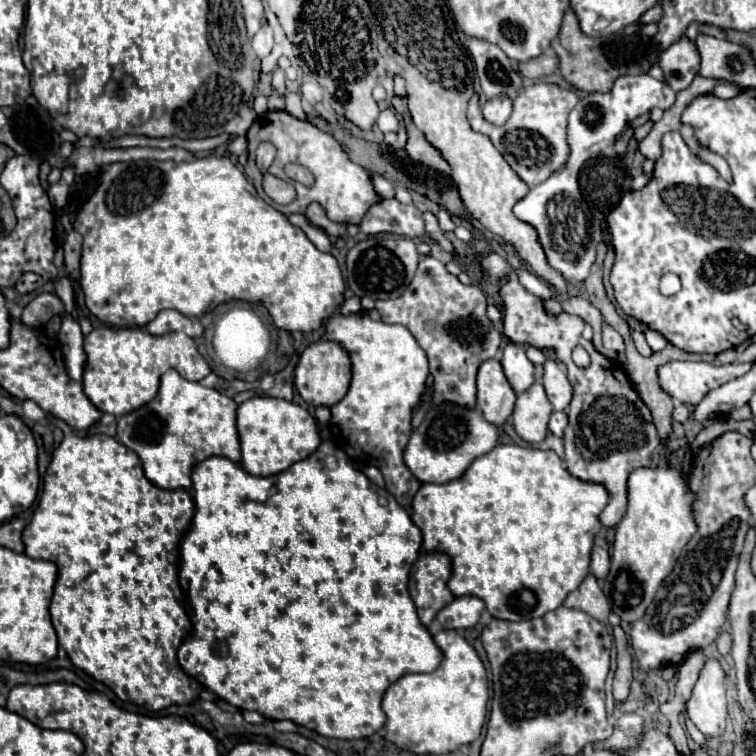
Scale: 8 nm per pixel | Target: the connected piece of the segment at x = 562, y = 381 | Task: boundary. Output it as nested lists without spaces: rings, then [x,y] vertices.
[[[556,360],[544,362],[544,390],[556,410],[564,410],[572,400],[572,386]]]

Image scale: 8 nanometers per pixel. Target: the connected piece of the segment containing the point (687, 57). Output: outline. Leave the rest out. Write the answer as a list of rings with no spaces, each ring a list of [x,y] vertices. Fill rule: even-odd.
[[[686,36],[682,40],[674,42],[668,50],[664,50],[660,54],[660,68],[664,72],[664,82],[674,92],[688,88],[700,68],[700,56],[698,56],[696,46],[692,42],[688,42]]]

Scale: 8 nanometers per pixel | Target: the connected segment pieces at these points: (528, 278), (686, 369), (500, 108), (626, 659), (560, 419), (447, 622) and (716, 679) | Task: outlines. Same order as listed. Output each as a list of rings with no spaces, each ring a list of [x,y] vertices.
[[[518,268],[518,270],[516,270],[516,276],[518,276],[520,284],[522,284],[528,292],[532,292],[534,296],[538,296],[538,298],[550,298],[550,288],[548,288],[548,284],[542,282],[538,276],[534,276],[530,270]]]
[[[670,362],[660,366],[662,390],[682,404],[698,404],[712,388],[728,380],[744,376],[752,364],[724,364],[714,366],[708,362]]]
[[[490,98],[490,100],[484,104],[484,108],[482,108],[484,118],[486,118],[488,122],[496,124],[496,126],[504,124],[504,122],[508,120],[510,112],[512,112],[512,102],[510,102],[510,98]]]
[[[614,626],[614,642],[618,650],[618,668],[616,668],[616,678],[614,678],[614,698],[616,702],[626,700],[630,682],[632,682],[632,656],[628,652],[628,642],[626,634],[620,626]]]
[[[552,412],[548,428],[550,428],[550,432],[552,432],[554,436],[562,438],[562,432],[564,432],[566,424],[568,424],[568,416],[566,416],[566,412]]]
[[[460,596],[460,598],[454,598],[452,604],[442,608],[436,620],[442,624],[442,628],[450,628],[450,630],[472,628],[476,626],[482,610],[484,610],[484,602],[480,598]]]
[[[706,658],[704,668],[692,688],[692,698],[686,704],[688,718],[708,736],[720,736],[726,728],[726,688],[724,670],[718,658]]]

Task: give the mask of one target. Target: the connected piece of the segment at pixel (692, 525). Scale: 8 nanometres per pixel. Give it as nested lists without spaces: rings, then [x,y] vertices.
[[[680,466],[638,468],[628,478],[628,510],[616,526],[612,568],[604,582],[604,594],[622,620],[642,618],[662,580],[672,572],[682,548],[696,532],[696,494],[688,486],[688,476]]]

